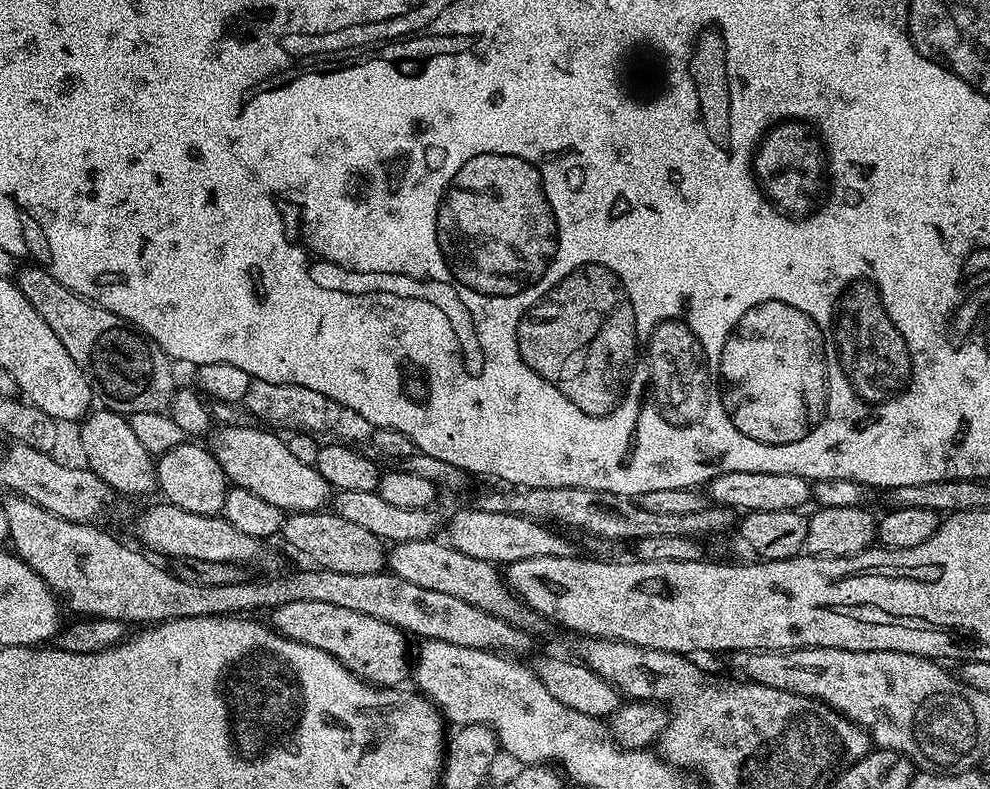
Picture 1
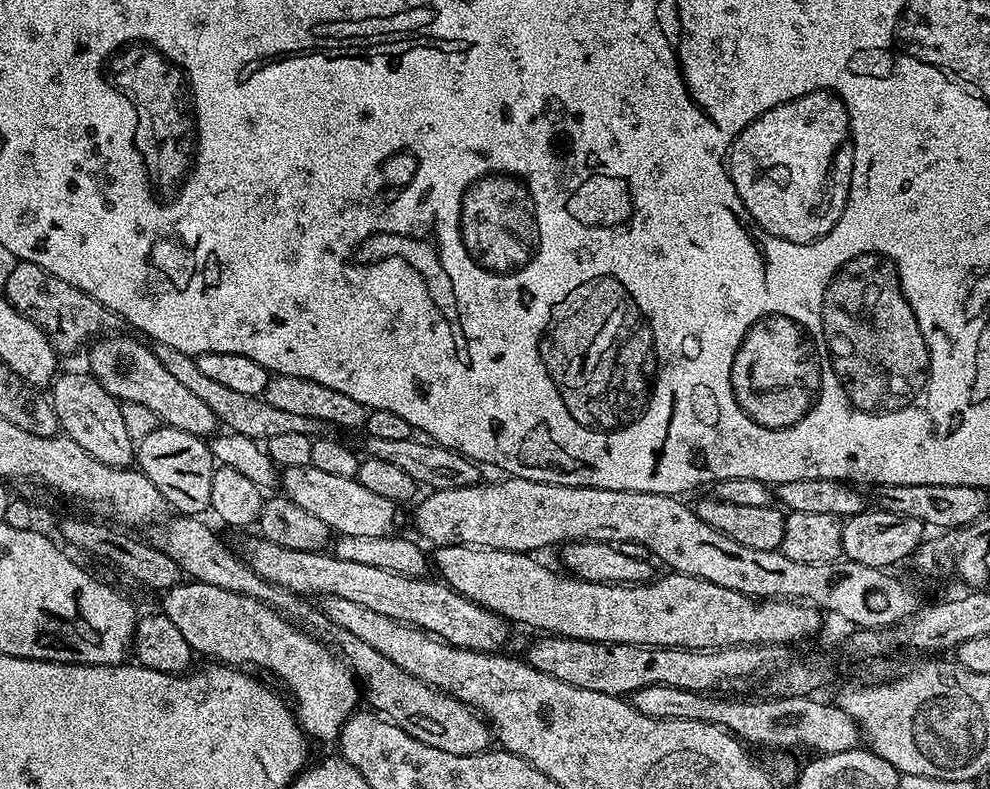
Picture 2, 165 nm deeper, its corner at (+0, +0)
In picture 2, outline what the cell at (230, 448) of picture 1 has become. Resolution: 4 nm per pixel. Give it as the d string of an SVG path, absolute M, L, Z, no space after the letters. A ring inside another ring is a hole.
M311 466L286 468L282 472L282 492L294 502L294 506L302 506L302 510L315 514L321 522L326 522L333 533L362 538L393 535L397 505L386 502L386 498L381 498L371 490L366 490L366 486L362 486L356 479L338 478Z

